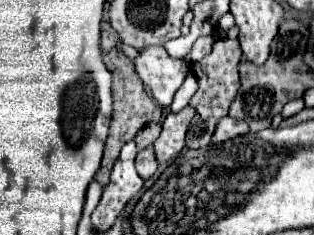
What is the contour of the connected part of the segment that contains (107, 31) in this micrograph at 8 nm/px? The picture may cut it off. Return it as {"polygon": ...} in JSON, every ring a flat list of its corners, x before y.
{"polygon":[[102,21,102,39,100,39,102,49,112,49,112,47,118,45,118,41,120,41,118,33,110,27,108,21]]}

